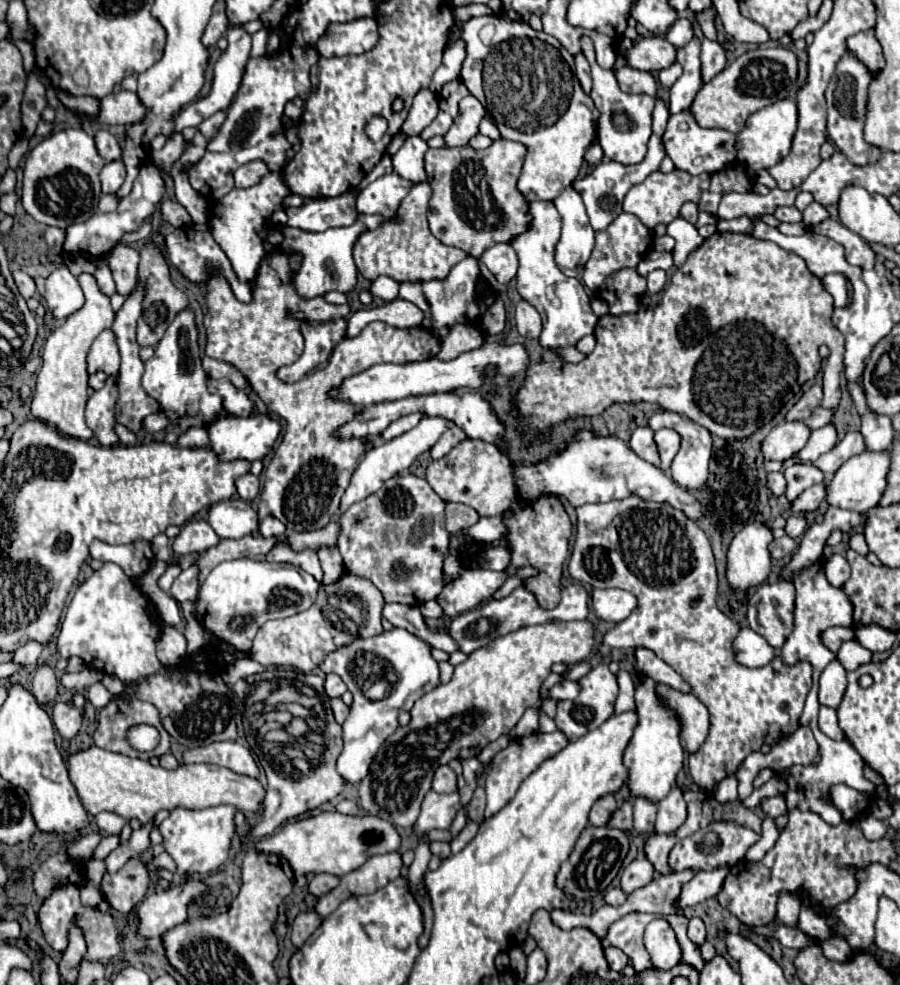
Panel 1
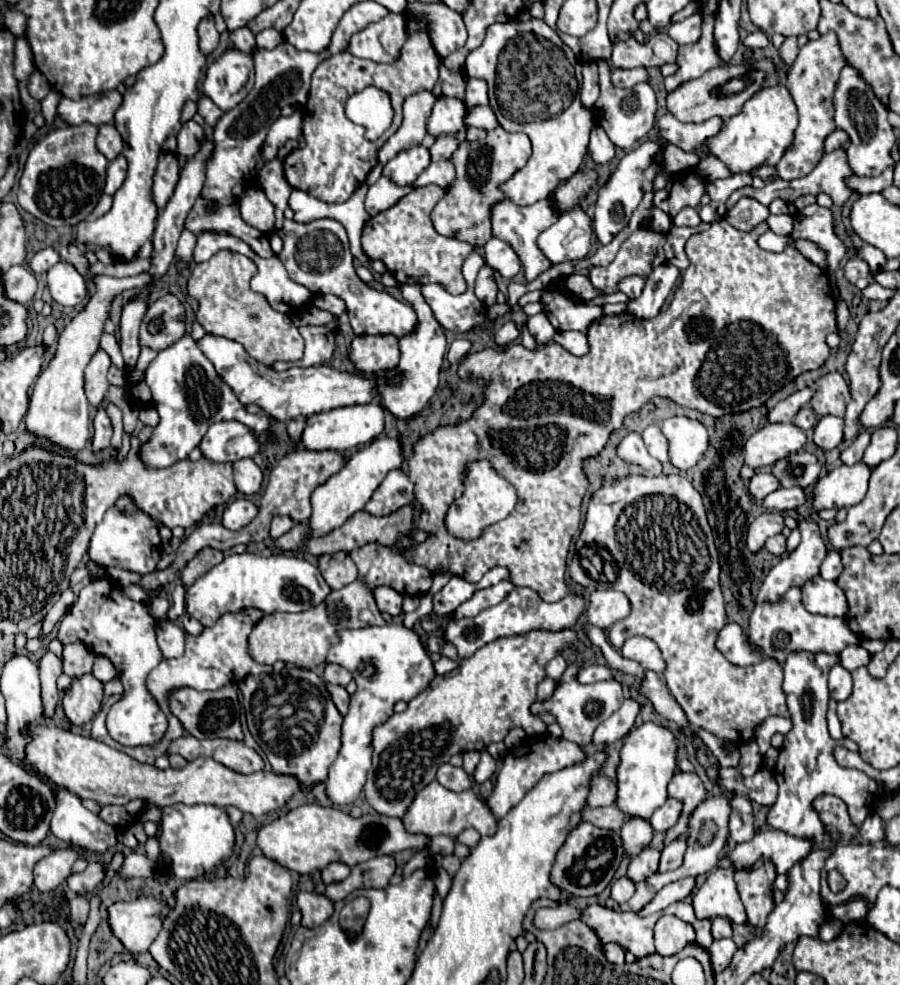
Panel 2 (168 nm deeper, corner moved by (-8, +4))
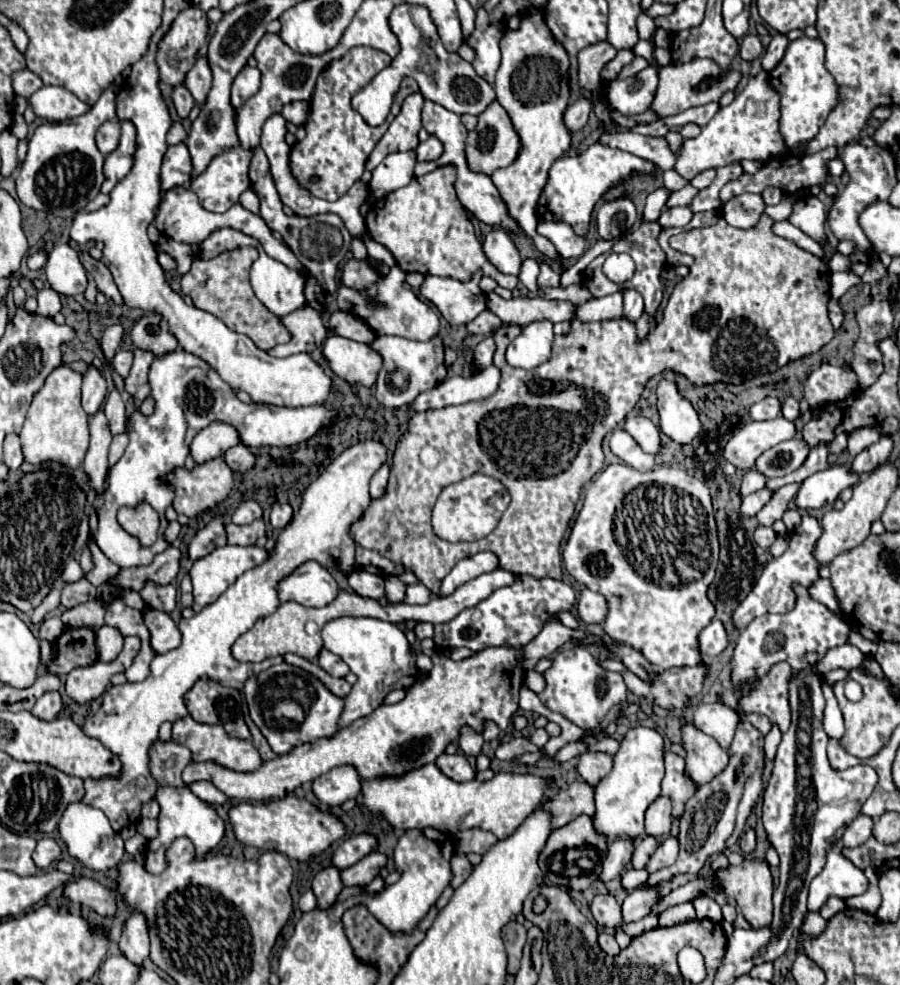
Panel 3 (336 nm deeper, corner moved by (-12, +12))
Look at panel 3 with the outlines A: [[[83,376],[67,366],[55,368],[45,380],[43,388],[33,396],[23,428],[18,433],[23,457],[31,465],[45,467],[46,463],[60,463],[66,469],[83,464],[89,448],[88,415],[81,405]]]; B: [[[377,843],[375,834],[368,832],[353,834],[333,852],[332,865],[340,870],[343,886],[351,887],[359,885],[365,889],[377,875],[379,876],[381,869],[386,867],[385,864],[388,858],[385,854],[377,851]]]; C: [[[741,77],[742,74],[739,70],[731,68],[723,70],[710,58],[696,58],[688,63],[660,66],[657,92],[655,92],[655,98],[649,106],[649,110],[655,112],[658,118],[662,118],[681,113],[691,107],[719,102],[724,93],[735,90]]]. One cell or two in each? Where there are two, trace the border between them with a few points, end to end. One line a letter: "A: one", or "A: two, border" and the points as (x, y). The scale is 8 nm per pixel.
A: one
B: two, border (376, 850), (373, 849), (358, 861), (340, 870)
C: one

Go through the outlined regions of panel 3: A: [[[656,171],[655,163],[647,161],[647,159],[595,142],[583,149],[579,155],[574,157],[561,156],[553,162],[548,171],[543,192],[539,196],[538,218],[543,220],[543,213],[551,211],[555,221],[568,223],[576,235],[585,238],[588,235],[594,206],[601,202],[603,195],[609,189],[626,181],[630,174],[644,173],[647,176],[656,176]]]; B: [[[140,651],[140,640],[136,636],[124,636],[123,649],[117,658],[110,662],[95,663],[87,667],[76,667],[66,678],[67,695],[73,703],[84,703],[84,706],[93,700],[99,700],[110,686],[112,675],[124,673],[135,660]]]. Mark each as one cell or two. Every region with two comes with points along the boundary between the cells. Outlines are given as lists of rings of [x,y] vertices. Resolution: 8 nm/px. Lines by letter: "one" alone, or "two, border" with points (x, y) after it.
A: one
B: one

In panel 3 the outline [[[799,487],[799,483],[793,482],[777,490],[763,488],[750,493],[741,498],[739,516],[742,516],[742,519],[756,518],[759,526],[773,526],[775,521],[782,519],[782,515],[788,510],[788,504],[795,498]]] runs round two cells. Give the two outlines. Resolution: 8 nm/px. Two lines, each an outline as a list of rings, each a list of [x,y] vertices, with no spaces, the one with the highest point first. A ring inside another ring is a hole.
[[[793,482],[773,490],[769,501],[757,512],[756,519],[759,526],[773,526],[775,521],[781,520],[782,515],[788,510],[788,504],[795,498],[799,487],[799,483]]]
[[[763,488],[760,491],[755,491],[755,493],[742,497],[739,516],[742,516],[742,519],[756,518],[757,512],[769,501],[771,494],[773,494],[773,490]]]

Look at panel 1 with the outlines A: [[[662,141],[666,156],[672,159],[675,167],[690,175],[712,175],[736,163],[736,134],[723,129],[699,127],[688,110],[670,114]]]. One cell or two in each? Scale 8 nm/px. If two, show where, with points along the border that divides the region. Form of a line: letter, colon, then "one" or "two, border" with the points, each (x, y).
A: one

